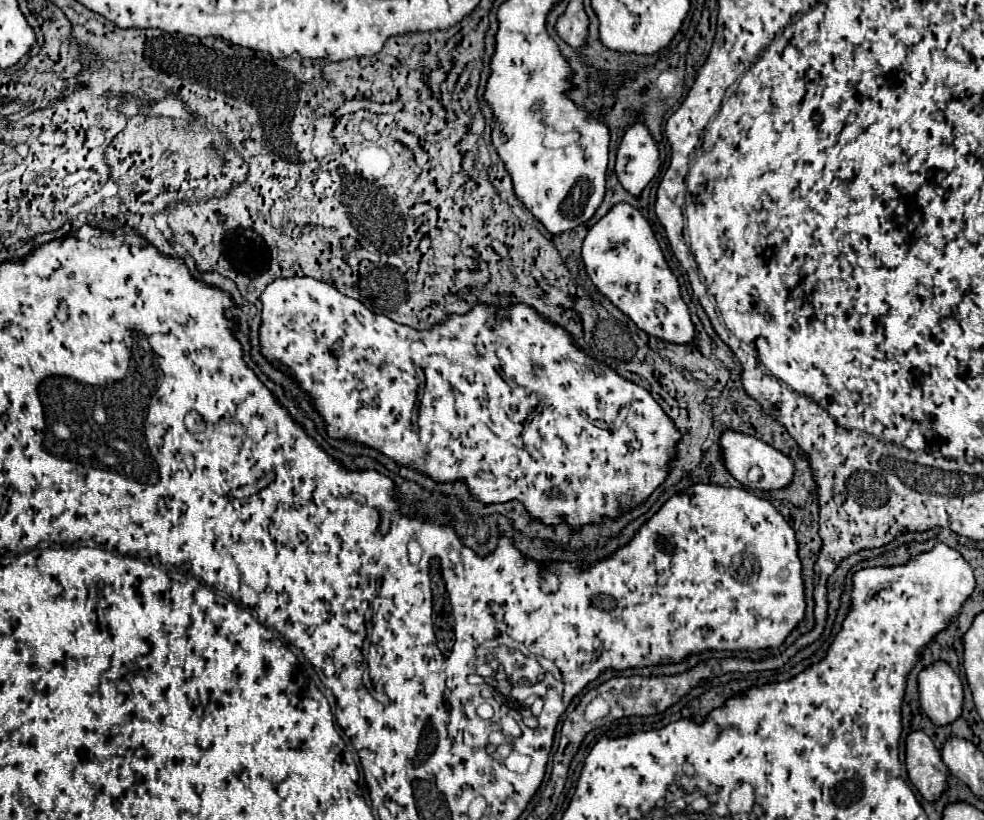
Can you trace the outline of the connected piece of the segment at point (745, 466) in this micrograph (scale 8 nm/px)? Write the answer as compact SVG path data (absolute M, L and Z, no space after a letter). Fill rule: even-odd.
M725 432L721 436L721 448L723 448L723 456L725 456L725 466L727 470L731 472L733 478L737 478L743 486L747 488L759 488L759 490L781 490L781 488L787 488L789 482L793 482L793 460L787 458L785 454L781 454L779 450L775 450L773 446L769 446L767 442L759 440L759 438L753 438L749 434L739 434L739 432ZM753 466L759 466L763 476L759 482L749 482L747 480L747 472L753 468Z

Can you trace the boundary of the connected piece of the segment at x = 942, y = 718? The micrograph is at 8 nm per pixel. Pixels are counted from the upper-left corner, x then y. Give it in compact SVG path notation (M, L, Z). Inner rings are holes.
M935 662L919 674L919 700L935 726L953 724L963 712L963 686L945 662Z

